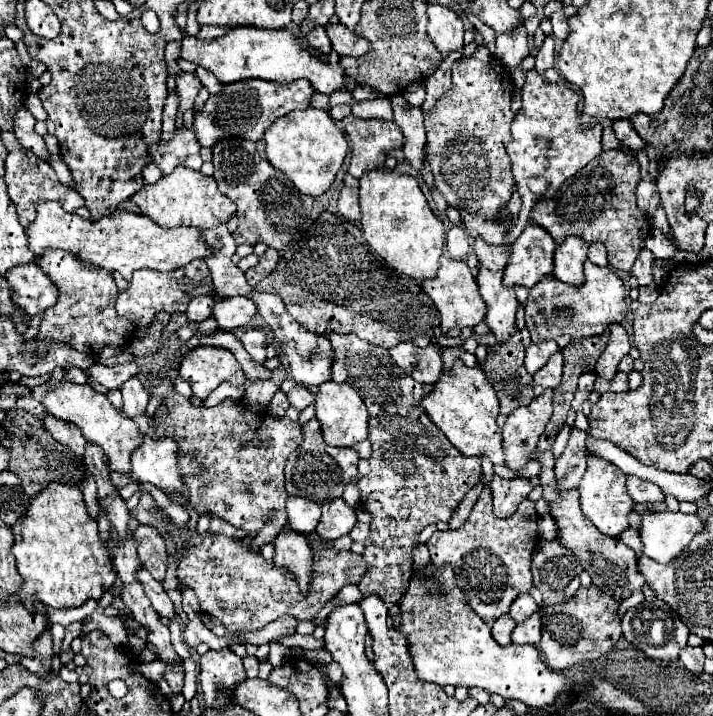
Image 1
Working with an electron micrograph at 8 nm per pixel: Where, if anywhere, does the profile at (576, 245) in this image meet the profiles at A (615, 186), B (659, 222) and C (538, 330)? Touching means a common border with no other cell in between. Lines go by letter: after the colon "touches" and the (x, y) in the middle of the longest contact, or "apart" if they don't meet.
A: touches (576, 236)
B: apart
C: touches (572, 284)

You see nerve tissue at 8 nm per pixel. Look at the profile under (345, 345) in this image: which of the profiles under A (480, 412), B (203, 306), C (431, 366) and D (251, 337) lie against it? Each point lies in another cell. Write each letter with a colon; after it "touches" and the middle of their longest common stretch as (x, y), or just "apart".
A: touches (440, 428)
B: apart
C: touches (406, 372)
D: apart

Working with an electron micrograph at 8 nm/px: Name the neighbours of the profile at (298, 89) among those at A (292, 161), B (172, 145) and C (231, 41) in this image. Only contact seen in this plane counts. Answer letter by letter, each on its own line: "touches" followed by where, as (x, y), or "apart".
A: touches (282, 116)
B: touches (196, 138)
C: touches (274, 81)

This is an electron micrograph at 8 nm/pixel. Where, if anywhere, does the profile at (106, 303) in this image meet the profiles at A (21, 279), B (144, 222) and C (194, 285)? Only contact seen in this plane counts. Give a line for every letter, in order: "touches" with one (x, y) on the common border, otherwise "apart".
A: touches (53, 283)
B: touches (77, 257)
C: touches (119, 314)

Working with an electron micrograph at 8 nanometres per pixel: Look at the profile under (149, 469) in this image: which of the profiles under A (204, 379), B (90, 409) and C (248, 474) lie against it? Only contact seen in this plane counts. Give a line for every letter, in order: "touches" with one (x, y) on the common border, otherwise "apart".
A: apart
B: touches (131, 454)
C: touches (179, 465)

